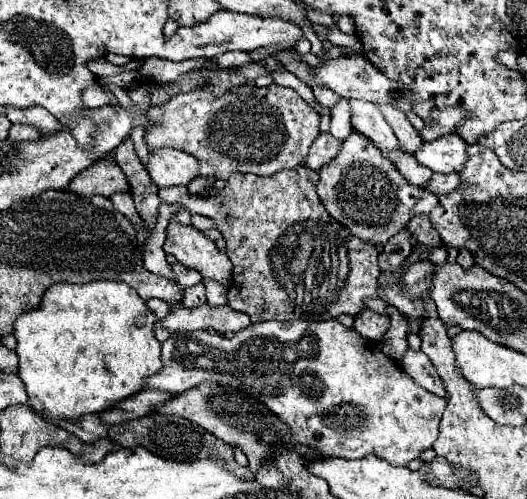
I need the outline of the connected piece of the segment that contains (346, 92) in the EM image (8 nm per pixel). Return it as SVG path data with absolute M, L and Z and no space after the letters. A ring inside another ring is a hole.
M343 56L343 58L327 60L327 64L315 66L313 72L315 72L315 80L319 80L319 84L331 88L333 92L337 92L343 98L359 98L359 100L377 102L377 104L395 104L395 108L399 108L405 114L411 110L409 88L405 88L403 82L395 82L395 80L389 80L387 76L383 76L371 62L365 60L365 56Z

